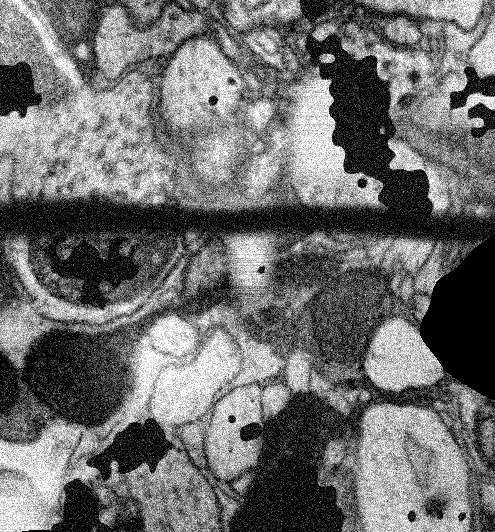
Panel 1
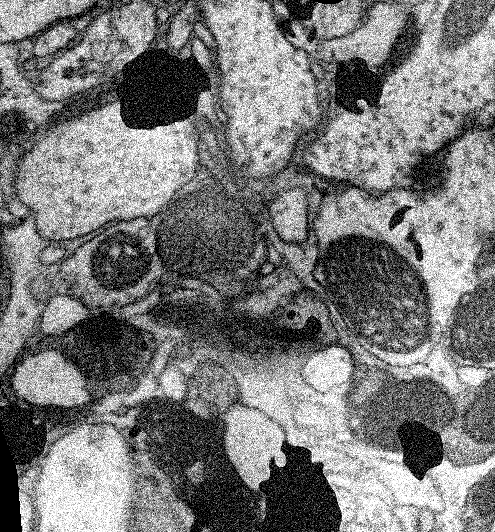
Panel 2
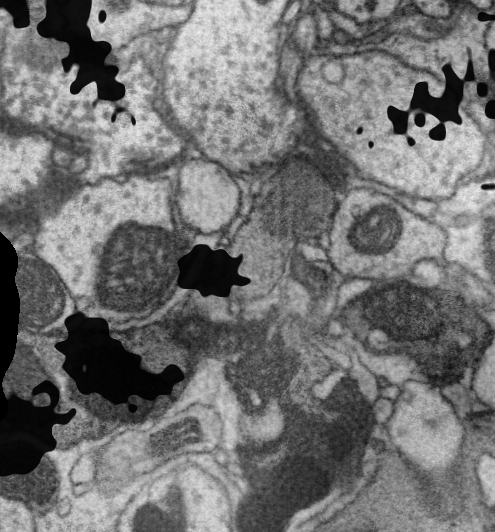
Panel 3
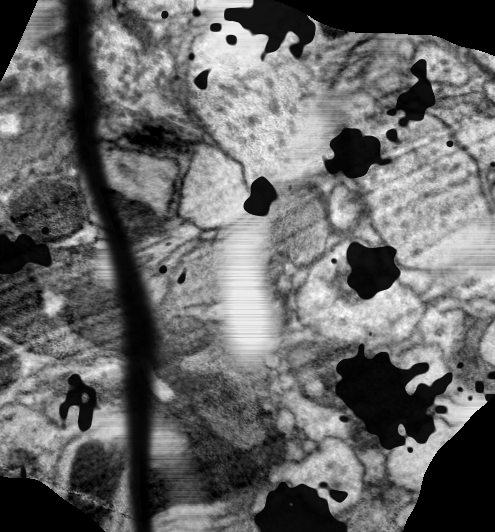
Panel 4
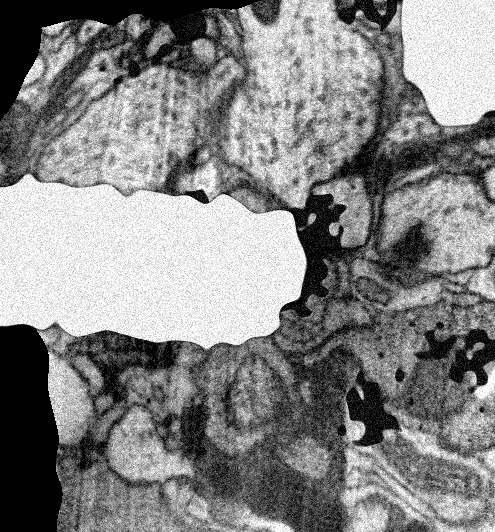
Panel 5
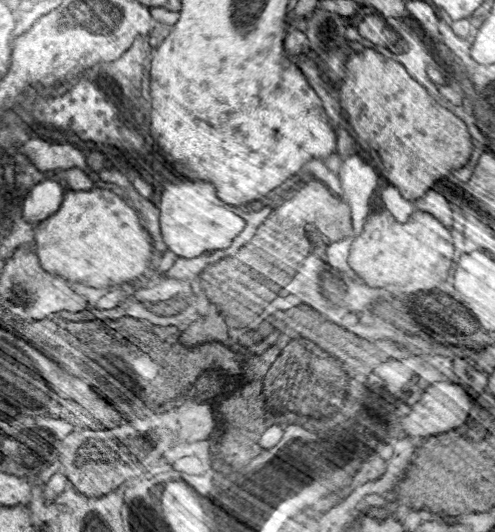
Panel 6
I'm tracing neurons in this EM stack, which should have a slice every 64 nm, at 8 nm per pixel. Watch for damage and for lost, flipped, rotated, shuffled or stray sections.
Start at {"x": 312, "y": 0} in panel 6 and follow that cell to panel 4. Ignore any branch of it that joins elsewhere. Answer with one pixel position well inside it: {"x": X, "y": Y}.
{"x": 349, "y": 81}

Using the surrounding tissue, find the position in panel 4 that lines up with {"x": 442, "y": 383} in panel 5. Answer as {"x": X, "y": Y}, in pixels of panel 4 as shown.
{"x": 109, "y": 317}

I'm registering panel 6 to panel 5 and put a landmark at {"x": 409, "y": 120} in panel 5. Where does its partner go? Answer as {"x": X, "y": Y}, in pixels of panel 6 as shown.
{"x": 131, "y": 127}

